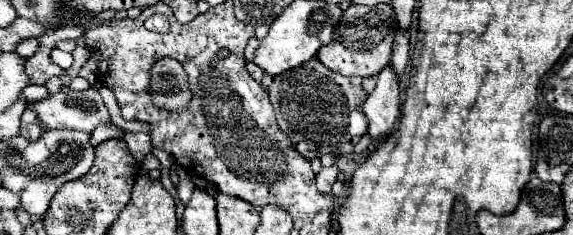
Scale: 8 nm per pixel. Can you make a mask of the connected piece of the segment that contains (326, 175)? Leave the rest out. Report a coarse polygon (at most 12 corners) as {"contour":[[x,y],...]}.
{"contour":[[337,165],[317,173],[317,189],[331,193],[339,173]]}

